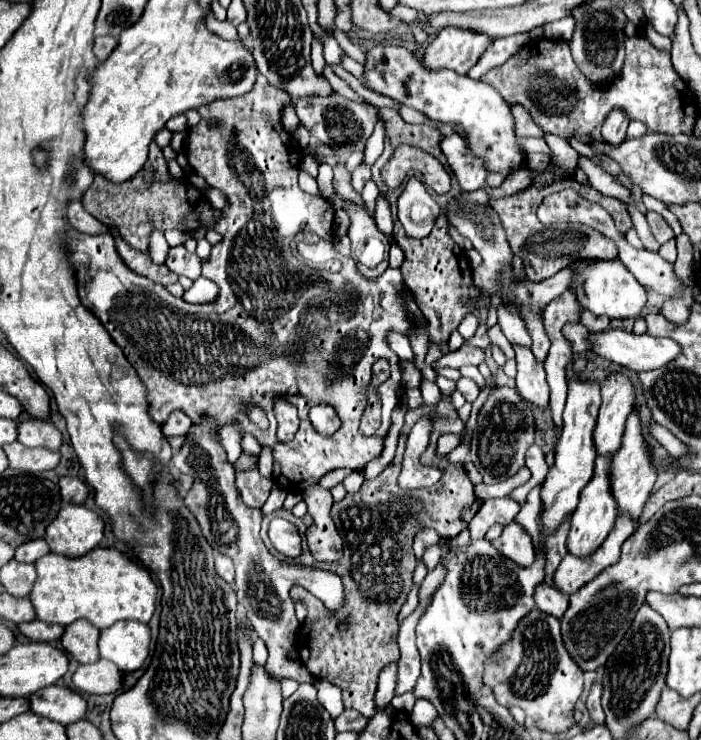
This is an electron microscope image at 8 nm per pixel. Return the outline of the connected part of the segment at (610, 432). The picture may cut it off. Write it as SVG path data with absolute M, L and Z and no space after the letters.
M610 372L602 380L602 406L594 430L598 454L614 454L620 448L624 424L636 404L634 384L626 374Z

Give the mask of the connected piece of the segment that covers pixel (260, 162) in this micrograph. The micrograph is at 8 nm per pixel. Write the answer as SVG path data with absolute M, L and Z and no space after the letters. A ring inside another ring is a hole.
M258 74L252 92L200 106L198 112L204 114L204 118L198 126L192 126L188 130L186 156L192 170L202 176L210 188L222 190L228 200L228 206L222 208L222 218L216 226L216 232L220 232L224 240L212 246L210 258L202 262L202 276L212 278L212 282L220 290L214 302L184 306L182 310L166 310L164 288L154 286L154 292L150 292L150 280L134 274L132 270L128 270L128 266L124 266L110 234L90 236L78 230L68 230L68 250L70 262L76 268L78 294L84 306L88 306L102 320L112 340L122 348L124 356L130 360L130 364L136 368L138 376L146 384L150 402L148 412L154 422L162 424L170 412L184 410L194 424L202 422L202 418L212 418L216 424L210 430L218 436L226 424L234 424L240 430L242 402L256 400L260 406L264 406L268 420L274 422L274 396L284 398L298 408L300 428L294 440L280 442L276 440L274 430L268 430L260 432L258 442L262 448L272 448L274 480L280 486L286 486L290 492L302 492L304 488L318 484L318 480L330 470L364 469L369 461L384 450L384 438L392 426L392 410L402 400L400 382L396 382L396 394L388 394L388 398L384 398L382 426L378 432L373 436L362 436L358 432L358 424L366 408L372 364L378 360L378 356L386 358L392 372L400 374L400 368L396 368L396 352L392 352L392 348L388 346L388 334L398 332L410 336L414 320L412 312L408 310L412 294L406 292L400 270L386 268L384 274L380 274L376 280L370 280L360 274L350 256L344 256L342 270L336 274L328 274L298 262L296 256L290 252L288 244L298 232L310 230L330 238L334 232L334 208L322 196L306 194L298 186L298 164L302 154L298 150L298 142L280 124L280 108L288 102L290 96L284 90L270 86L268 80ZM210 118L216 118L220 124L208 126ZM276 262L280 264L280 272L284 272L278 284ZM316 404L330 404L340 416L342 426L334 436L322 436L314 430L308 412Z

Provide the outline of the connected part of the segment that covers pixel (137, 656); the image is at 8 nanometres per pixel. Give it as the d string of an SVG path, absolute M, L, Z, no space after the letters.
M116 622L100 632L100 656L118 666L118 670L138 670L150 652L150 628L140 622Z

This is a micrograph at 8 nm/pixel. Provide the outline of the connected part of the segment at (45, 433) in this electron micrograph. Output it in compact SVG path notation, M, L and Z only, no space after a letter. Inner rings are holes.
M22 420L18 424L18 442L30 448L48 448L48 450L58 450L62 444L62 434L56 430L54 424L42 422L42 420ZM30 442L30 444L26 444Z

